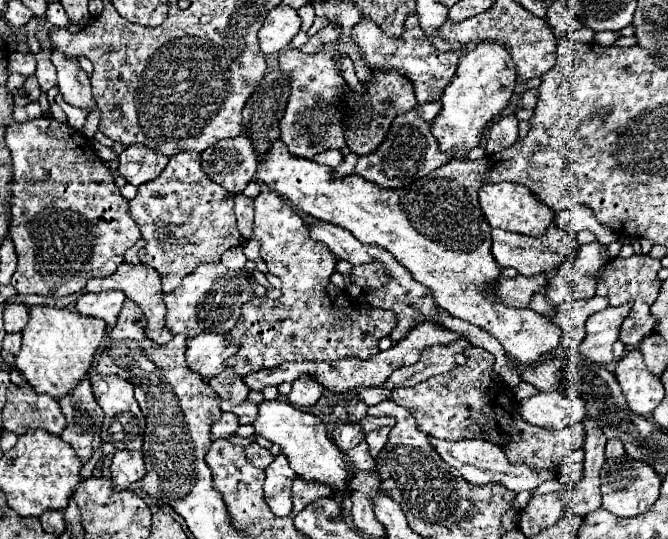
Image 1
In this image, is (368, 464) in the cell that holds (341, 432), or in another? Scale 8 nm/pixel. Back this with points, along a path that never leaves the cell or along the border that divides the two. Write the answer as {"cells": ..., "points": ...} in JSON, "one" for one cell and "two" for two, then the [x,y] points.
{"cells":"two","points":[[344,454],[349,449],[355,448],[362,440],[365,439]]}

